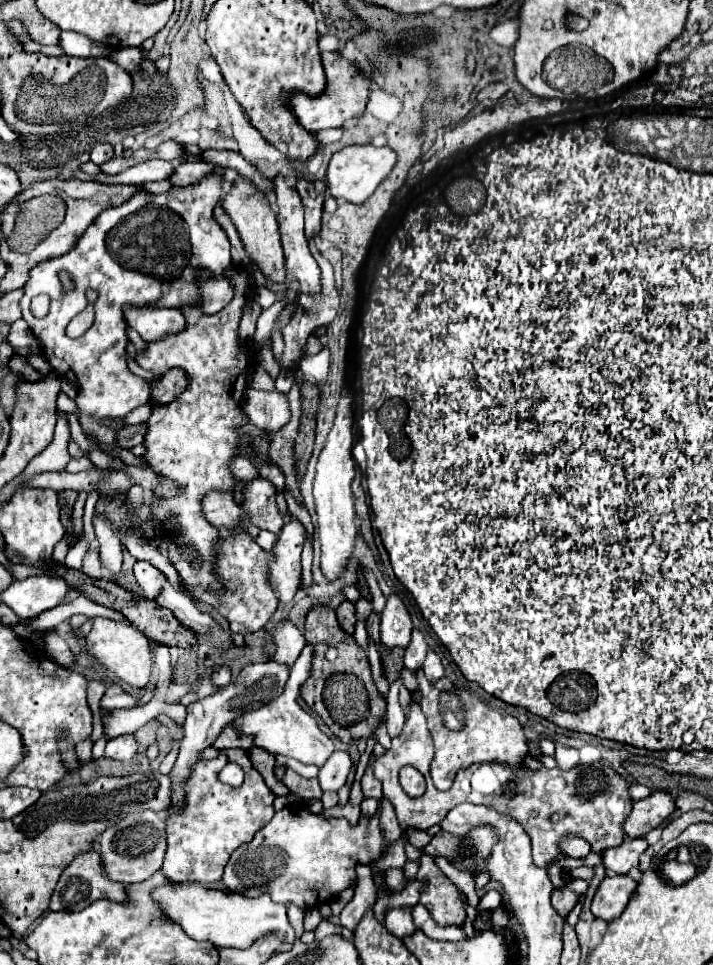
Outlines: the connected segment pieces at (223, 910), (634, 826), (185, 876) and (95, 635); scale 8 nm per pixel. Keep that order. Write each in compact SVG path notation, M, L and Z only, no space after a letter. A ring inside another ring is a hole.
M177 884L173 888L157 888L153 892L153 898L161 904L163 912L173 922L177 922L193 940L209 940L219 948L249 948L253 942L267 934L273 934L281 942L289 944L294 944L296 940L285 904L275 904L269 894L249 898L245 894L229 890L213 890L197 884Z
M655 790L651 792L651 796L633 802L633 810L623 824L625 834L629 838L643 838L647 832L661 826L675 812L675 800L677 796L663 790Z
M243 748L221 750L215 760L197 762L191 772L191 780L185 782L185 808L169 806L167 818L167 852L161 866L163 874L173 882L217 882L223 876L223 868L231 852L253 840L253 834L263 828L275 814L275 794L267 788L263 776L253 768ZM229 762L243 768L245 780L239 788L225 786L217 774Z
M97 616L93 618L93 628L87 634L87 650L95 660L99 660L121 682L127 682L135 688L147 686L151 668L153 668L153 650L151 650L149 638L143 632L137 632L137 628Z

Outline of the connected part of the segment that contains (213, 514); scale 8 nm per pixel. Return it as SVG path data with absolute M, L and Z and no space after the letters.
M233 488L231 490L209 490L201 498L201 508L203 508L207 522L211 522L219 530L229 528L229 526L235 528L235 524L243 520L239 506L235 504Z

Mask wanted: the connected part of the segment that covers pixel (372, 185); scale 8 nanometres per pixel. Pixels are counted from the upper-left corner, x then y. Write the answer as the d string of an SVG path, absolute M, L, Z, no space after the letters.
M371 144L347 146L333 154L329 168L327 168L327 184L335 198L345 198L347 202L361 204L389 176L389 172L393 170L395 164L397 164L397 154L389 146L383 146L383 148L377 148Z

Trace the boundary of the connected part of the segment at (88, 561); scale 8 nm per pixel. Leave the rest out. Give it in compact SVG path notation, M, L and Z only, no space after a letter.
M89 548L85 554L85 574L91 578L109 578L109 572L102 568L99 554L93 548Z

